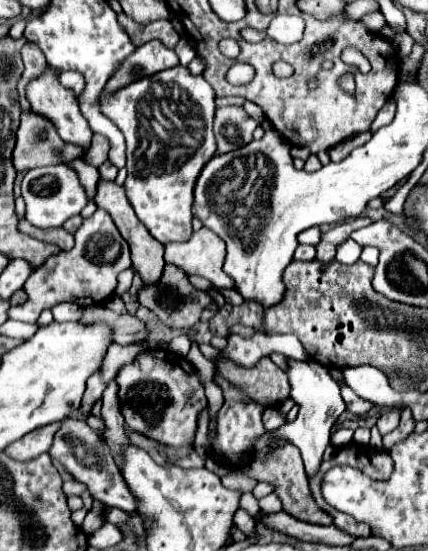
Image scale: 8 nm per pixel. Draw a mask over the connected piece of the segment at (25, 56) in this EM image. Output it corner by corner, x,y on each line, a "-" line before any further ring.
26,43
22,47
22,61
24,61
24,77
20,81
20,103
22,103
22,109
30,109
30,103
26,101
26,95
24,95
24,85
40,75
40,69
46,67
46,59
44,59
44,53
34,45
34,43

